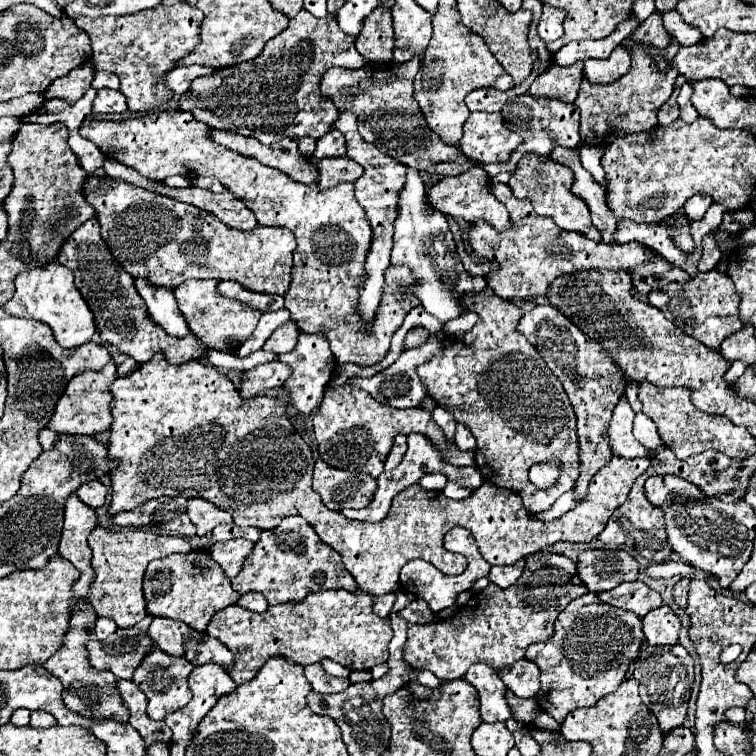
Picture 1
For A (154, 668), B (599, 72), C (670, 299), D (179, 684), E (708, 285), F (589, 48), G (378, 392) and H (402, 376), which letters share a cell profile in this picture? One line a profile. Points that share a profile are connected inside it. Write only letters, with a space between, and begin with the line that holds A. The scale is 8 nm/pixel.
A D
B
C E
F
G H

